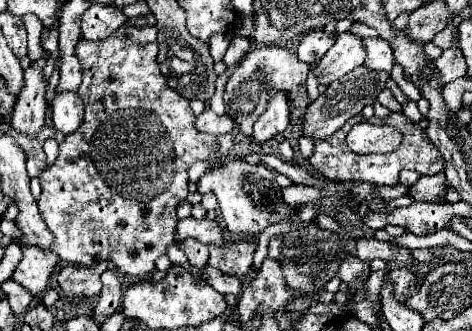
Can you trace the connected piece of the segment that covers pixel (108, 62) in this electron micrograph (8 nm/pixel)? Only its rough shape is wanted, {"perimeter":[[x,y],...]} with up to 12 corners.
{"perimeter":[[157,28],[81,42],[83,124],[39,176],[69,264],[151,274],[187,170],[225,160]]}

